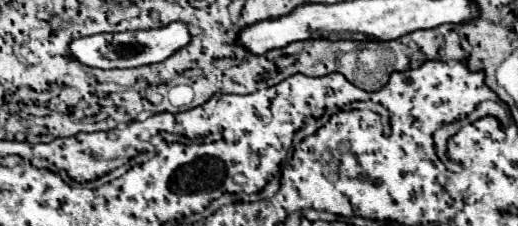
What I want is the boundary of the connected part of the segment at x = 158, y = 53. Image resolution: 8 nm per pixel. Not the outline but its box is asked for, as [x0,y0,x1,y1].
[71,22,191,68]

